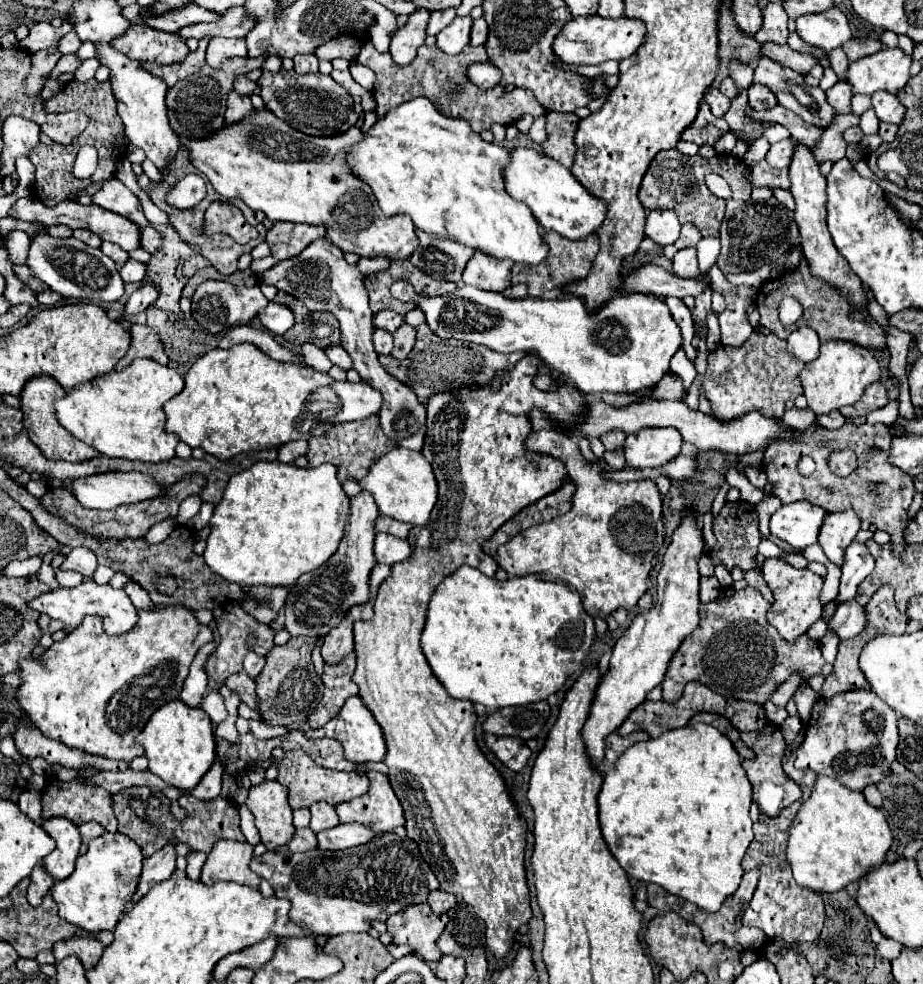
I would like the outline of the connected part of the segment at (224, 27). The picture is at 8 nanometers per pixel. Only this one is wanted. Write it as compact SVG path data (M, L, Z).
M235 7L233 11L225 11L217 23L199 23L199 25L189 25L181 29L181 37L195 37L201 39L205 35L209 37L245 37L249 29L253 29L255 19L249 19L245 15L243 7Z

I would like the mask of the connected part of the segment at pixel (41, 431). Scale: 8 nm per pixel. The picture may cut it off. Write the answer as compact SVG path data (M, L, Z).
M37 375L37 377L33 377L25 383L19 399L21 399L21 411L23 411L23 427L27 429L29 439L39 447L39 451L47 459L63 459L63 461L73 461L75 463L75 461L85 461L85 459L99 457L99 451L95 451L93 447L75 439L67 429L63 429L57 423L53 401L63 397L63 395L65 395L63 387L55 379L47 379L45 375Z

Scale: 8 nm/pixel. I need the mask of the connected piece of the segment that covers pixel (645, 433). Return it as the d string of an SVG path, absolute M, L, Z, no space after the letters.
M641 429L633 435L627 435L623 443L623 453L627 465L635 469L659 467L671 461L681 451L681 433L675 429Z

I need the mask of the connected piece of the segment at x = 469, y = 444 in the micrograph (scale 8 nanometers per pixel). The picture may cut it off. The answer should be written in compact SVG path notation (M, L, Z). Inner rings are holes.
M527 353L513 365L513 369L493 375L493 383L489 383L489 387L463 387L427 399L427 437L421 453L431 463L437 479L437 503L431 511L429 523L421 529L411 529L407 537L413 547L409 559L393 565L391 575L379 585L377 599L373 603L375 615L369 621L355 623L357 669L353 681L359 687L359 697L375 715L385 733L385 763L389 767L391 787L405 813L407 837L419 845L425 863L429 863L437 875L441 889L461 895L461 899L471 905L479 917L483 917L487 927L487 949L495 957L505 957L509 953L513 935L531 919L529 889L523 869L525 821L519 817L501 775L477 747L473 731L477 715L473 711L473 703L453 699L445 693L445 687L441 687L441 683L433 677L431 667L421 653L419 637L425 625L427 603L437 585L461 565L471 565L483 571L487 577L493 577L497 563L493 557L483 553L481 545L517 511L557 491L567 479L563 461L551 455L525 451L525 439L533 427L523 427L523 421L531 425L529 413L539 409L545 411L553 423L573 427L585 419L587 399L559 375L553 375L553 379L557 379L557 389L553 391L539 391L533 387L539 365L539 357Z

